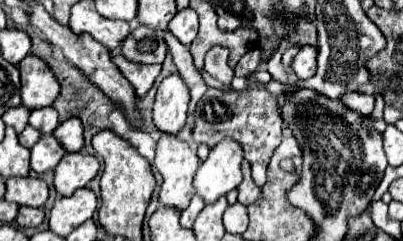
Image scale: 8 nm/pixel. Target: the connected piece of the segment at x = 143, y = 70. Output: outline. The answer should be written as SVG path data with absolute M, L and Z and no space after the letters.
M121 54L113 56L111 60L113 60L113 64L117 64L119 72L129 80L129 84L133 86L137 98L143 98L143 96L147 94L147 90L153 86L155 78L157 78L159 72L161 72L161 66L159 66L159 64L153 64L153 66L133 64L133 62L125 60Z

